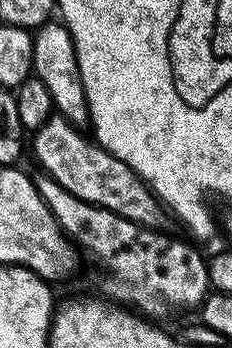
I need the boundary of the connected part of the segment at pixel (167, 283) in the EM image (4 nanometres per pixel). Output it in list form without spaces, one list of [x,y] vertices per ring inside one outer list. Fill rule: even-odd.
[[[38,172],[35,177],[35,184],[37,190],[39,191],[39,195],[43,199],[43,203],[47,203],[47,207],[52,211],[53,217],[59,223],[59,227],[65,233],[66,237],[69,238],[70,241],[73,242],[74,245],[77,246],[78,250],[82,254],[85,253],[90,257],[93,261],[98,261],[99,264],[102,265],[103,268],[106,269],[107,272],[110,273],[111,276],[114,277],[117,281],[105,281],[101,285],[101,293],[100,296],[102,298],[108,299],[122,307],[128,307],[138,313],[141,314],[142,317],[154,322],[161,323],[164,322],[164,317],[173,317],[176,313],[181,313],[184,309],[193,309],[196,310],[198,306],[204,302],[207,294],[210,292],[209,288],[209,267],[207,264],[206,254],[201,254],[199,250],[196,249],[193,245],[188,245],[185,241],[180,241],[177,237],[172,237],[171,234],[165,233],[169,231],[162,231],[161,229],[148,229],[147,227],[143,227],[142,225],[136,225],[135,223],[131,223],[131,219],[123,219],[119,215],[115,215],[111,211],[107,211],[106,209],[101,209],[97,205],[92,205],[91,203],[87,203],[83,199],[79,199],[78,197],[73,197],[67,192],[63,187],[59,187],[59,183],[55,183],[55,179],[51,179],[47,174]]]

